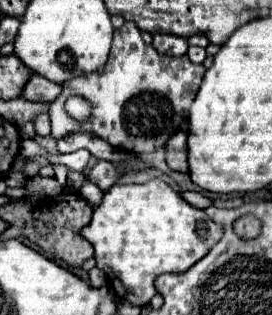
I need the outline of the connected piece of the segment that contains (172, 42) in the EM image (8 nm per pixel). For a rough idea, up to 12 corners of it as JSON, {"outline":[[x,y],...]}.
{"outline":[[156,33],[152,47],[160,55],[180,57],[188,41],[178,35]]}

